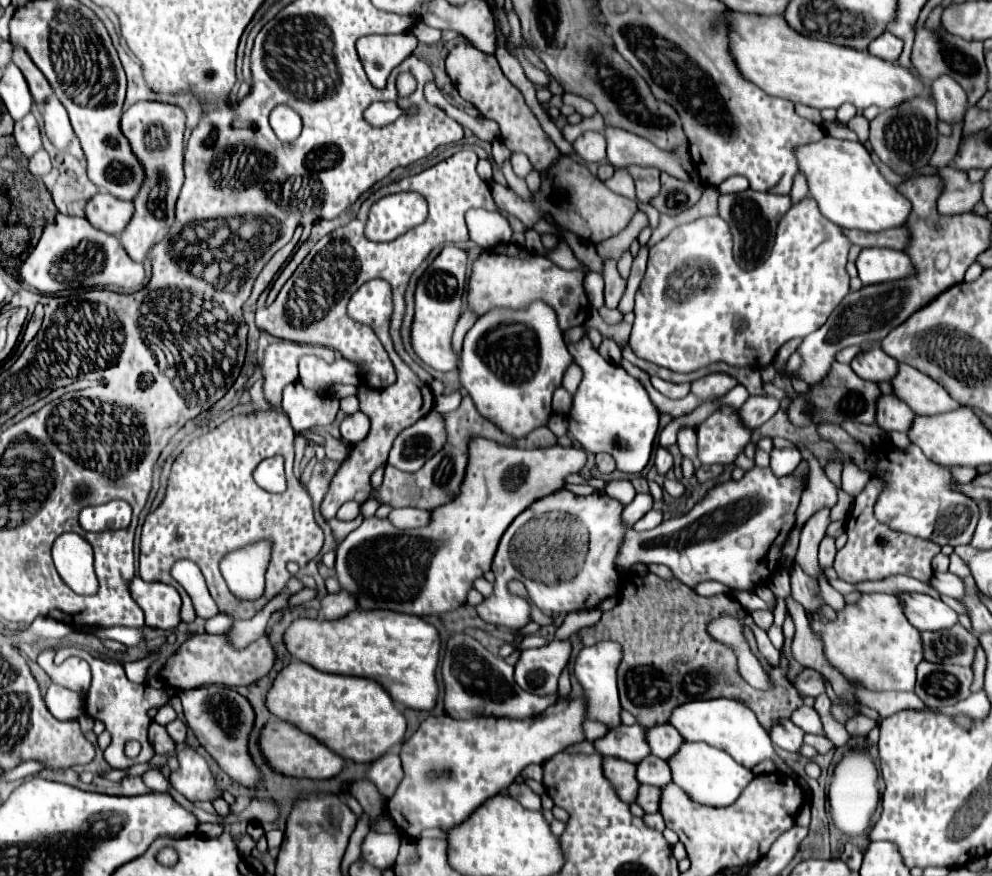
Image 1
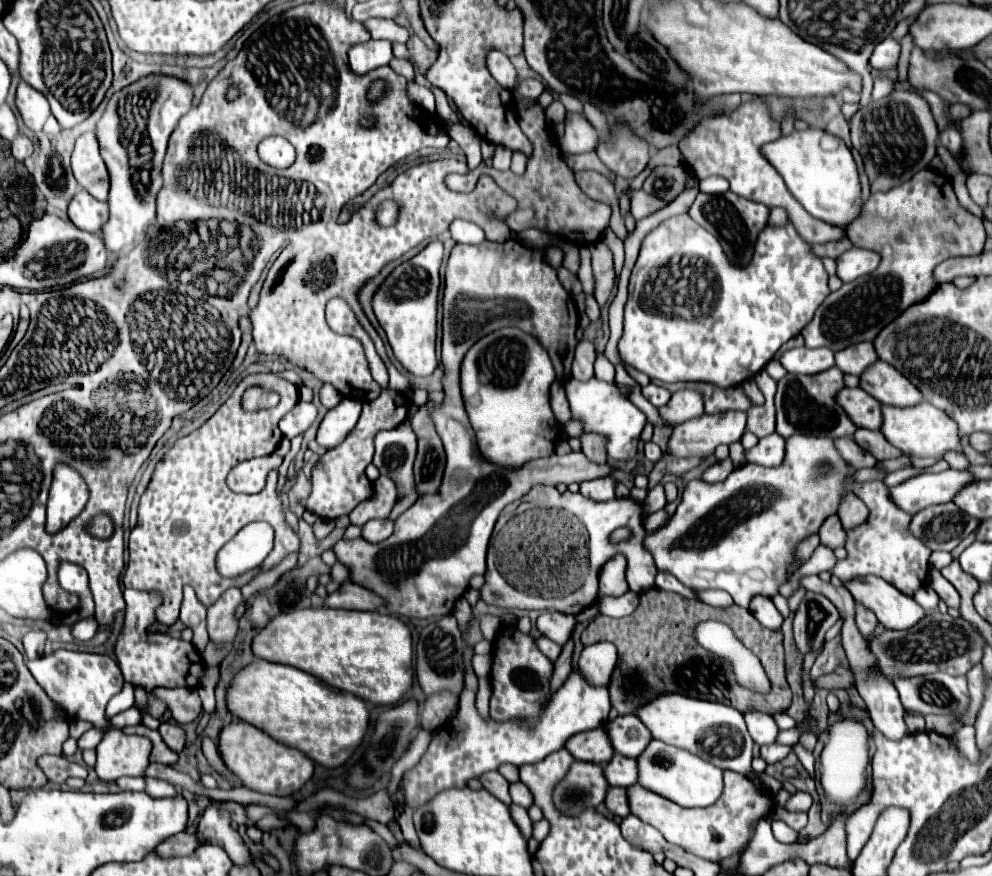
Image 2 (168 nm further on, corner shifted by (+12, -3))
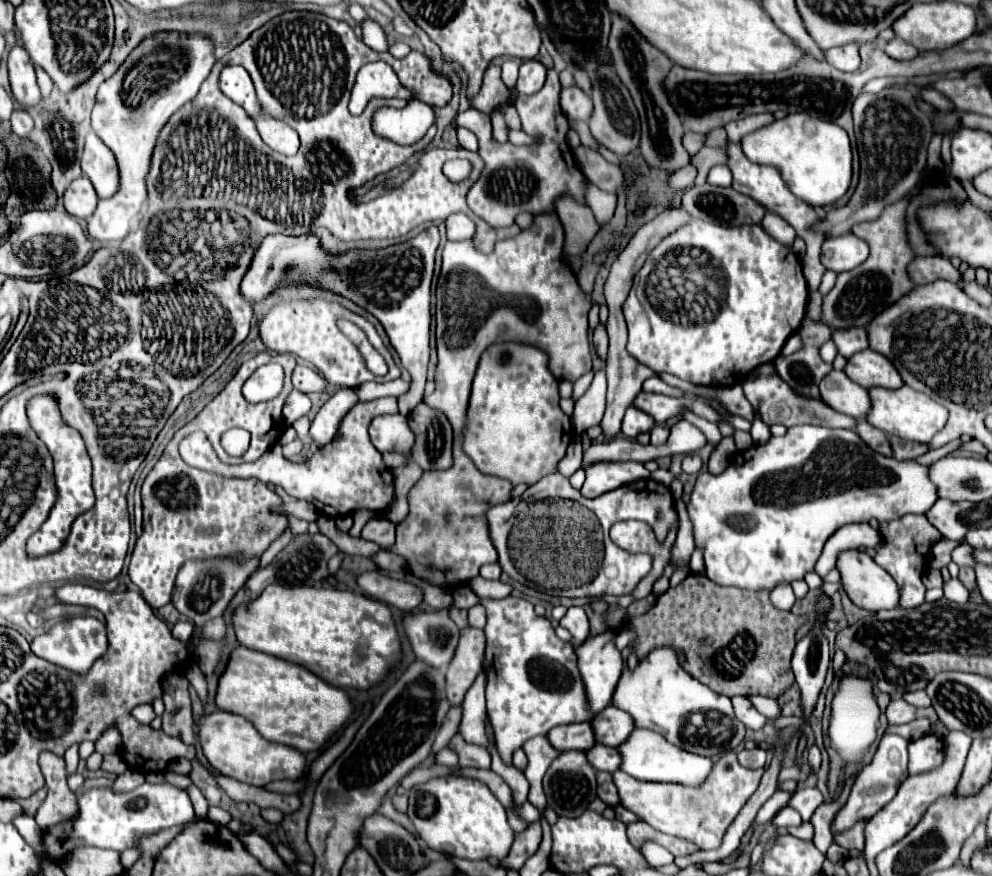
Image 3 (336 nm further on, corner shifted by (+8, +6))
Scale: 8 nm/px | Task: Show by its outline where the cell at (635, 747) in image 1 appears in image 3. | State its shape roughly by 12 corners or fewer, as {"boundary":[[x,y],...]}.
{"boundary":[[589,721],[553,727],[553,747],[589,751],[597,743]]}

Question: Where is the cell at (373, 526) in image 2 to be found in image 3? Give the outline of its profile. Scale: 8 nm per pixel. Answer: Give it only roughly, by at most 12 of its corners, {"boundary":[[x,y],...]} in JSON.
{"boundary":[[387,517],[365,523],[361,537],[389,547],[395,525]]}

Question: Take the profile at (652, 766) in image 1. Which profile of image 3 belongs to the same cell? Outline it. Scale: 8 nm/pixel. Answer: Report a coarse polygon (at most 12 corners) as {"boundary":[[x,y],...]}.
{"boundary":[[595,745],[587,759],[597,771],[621,769],[617,749]]}

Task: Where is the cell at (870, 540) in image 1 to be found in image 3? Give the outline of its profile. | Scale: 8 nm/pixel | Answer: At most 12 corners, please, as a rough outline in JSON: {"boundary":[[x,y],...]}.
{"boundary":[[925,515],[879,523],[877,561],[901,607],[925,601],[921,575],[941,533]]}

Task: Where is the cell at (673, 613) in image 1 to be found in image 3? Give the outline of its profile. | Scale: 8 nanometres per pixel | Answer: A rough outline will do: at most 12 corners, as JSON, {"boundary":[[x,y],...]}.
{"boundary":[[695,573],[643,615],[639,659],[675,647],[727,697],[783,695],[799,617]]}

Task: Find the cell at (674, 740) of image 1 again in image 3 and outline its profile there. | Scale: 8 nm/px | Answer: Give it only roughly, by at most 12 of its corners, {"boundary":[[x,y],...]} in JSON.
{"boundary":[[615,705],[591,721],[597,743],[619,747],[635,729]]}

